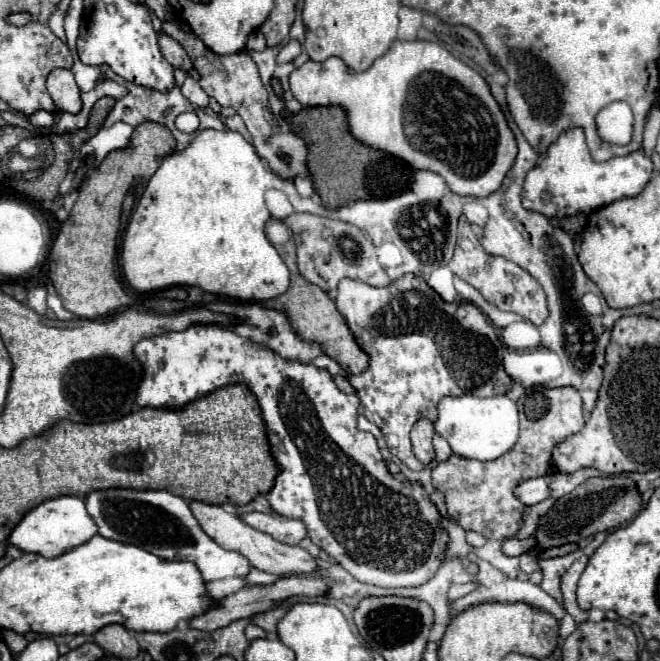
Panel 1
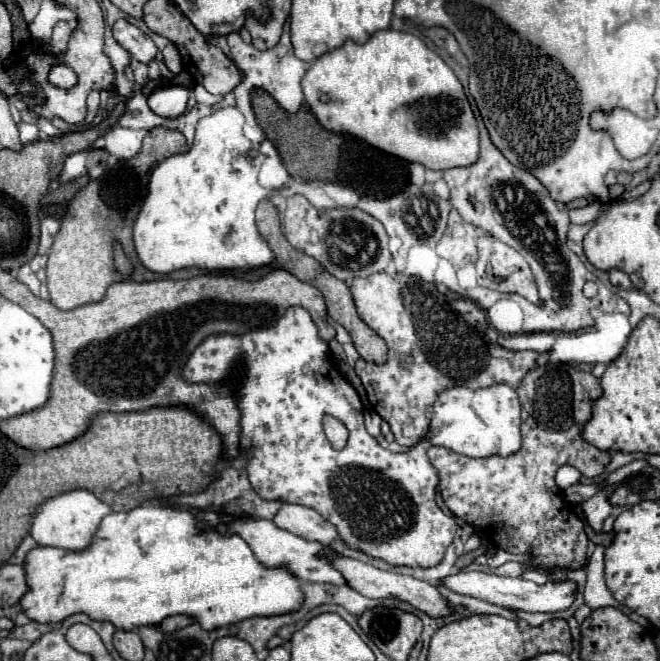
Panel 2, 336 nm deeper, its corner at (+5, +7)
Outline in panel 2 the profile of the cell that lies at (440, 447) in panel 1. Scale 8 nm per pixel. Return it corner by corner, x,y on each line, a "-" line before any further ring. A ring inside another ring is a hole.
387,272
353,279
346,284
351,288
359,318
389,346
385,364
377,366
359,360
355,372
365,390
375,390
373,410
391,426
395,442
401,446
411,448
429,434
433,402
439,392
455,386
455,378
457,386
467,388
487,388
499,382
517,388
523,376
535,368
537,352
511,352
487,344
481,338
483,328
479,324
487,324
481,318
481,310
477,322
473,322
473,316
455,310
447,302
447,296
437,292
435,284
423,284
413,276

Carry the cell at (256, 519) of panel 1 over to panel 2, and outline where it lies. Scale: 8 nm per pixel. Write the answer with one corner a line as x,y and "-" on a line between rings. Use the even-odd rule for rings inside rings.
281,504
279,512
273,518
273,524
311,542
331,544
337,538
333,524
323,520
319,512
299,504

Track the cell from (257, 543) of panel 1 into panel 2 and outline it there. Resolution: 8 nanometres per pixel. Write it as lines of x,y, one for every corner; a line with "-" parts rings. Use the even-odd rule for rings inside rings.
343,554
339,556
339,560
335,560
335,564
339,564
339,572
343,572
343,578
347,580
347,584
351,588
355,588
359,594
367,596
367,598
397,598
397,600
405,600
411,606
419,608
421,612
425,612
425,614
429,614
433,618
447,616
451,612
447,600
443,600
441,594
437,592
437,588
427,584
427,582
415,580
411,576
401,576
401,574
389,572
389,570
379,570
379,568
375,568
371,564
365,564
365,562
355,560
355,558
347,558

